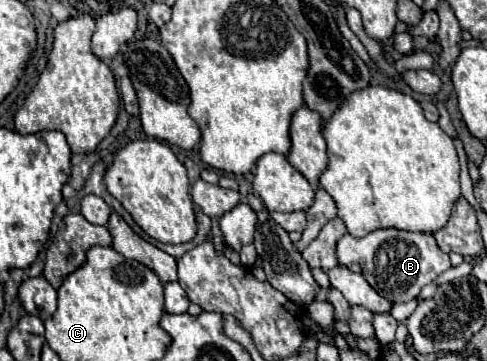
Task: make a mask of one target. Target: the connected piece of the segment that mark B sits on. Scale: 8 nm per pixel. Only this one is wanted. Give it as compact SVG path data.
M375 230L363 238L345 234L337 242L337 256L341 264L357 262L363 268L365 280L373 290L389 302L409 302L417 298L425 284L431 284L441 272L451 268L449 256L437 248L433 234L403 232L403 230Z

